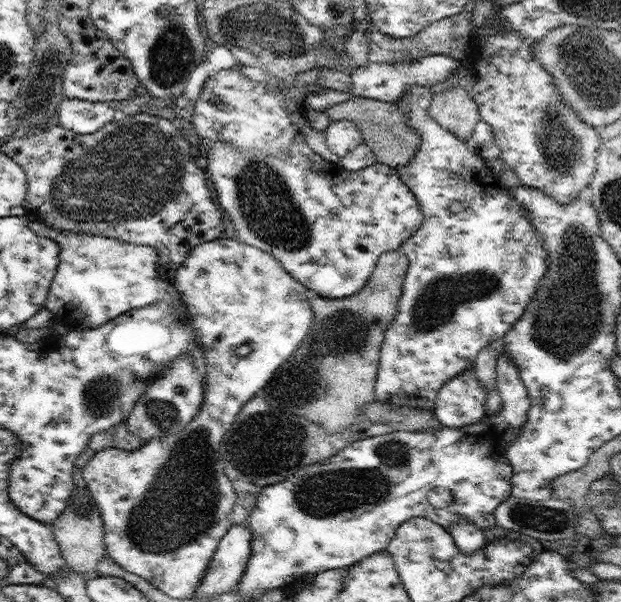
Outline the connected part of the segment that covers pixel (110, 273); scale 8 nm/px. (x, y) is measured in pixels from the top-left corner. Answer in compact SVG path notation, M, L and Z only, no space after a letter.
M28 222L30 230L49 238L60 246L59 265L53 277L45 309L53 314L52 325L61 323L68 331L98 328L131 309L140 309L157 301L171 301L180 308L181 297L173 282L160 277L160 255L154 246L122 242L119 239L84 233L63 233L45 226L43 222Z

